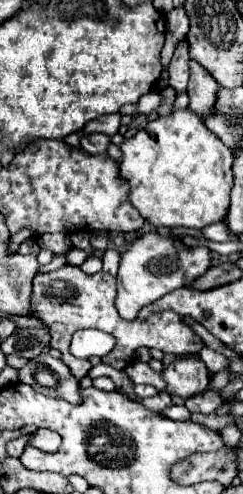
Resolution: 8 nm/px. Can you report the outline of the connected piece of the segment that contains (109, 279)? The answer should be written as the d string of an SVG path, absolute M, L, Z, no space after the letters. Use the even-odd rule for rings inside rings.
M64 265L62 269L50 271L50 273L38 273L34 277L34 291L32 291L32 305L38 307L38 319L42 319L50 329L54 337L54 347L60 349L62 361L70 363L70 339L76 329L100 329L110 333L116 339L114 349L102 357L106 365L112 365L114 369L126 369L132 361L132 353L138 347L156 347L164 353L174 355L186 355L186 353L198 353L202 349L202 339L182 323L182 317L178 313L158 313L148 321L126 321L116 311L116 277L110 273L94 273L86 275L80 267Z

